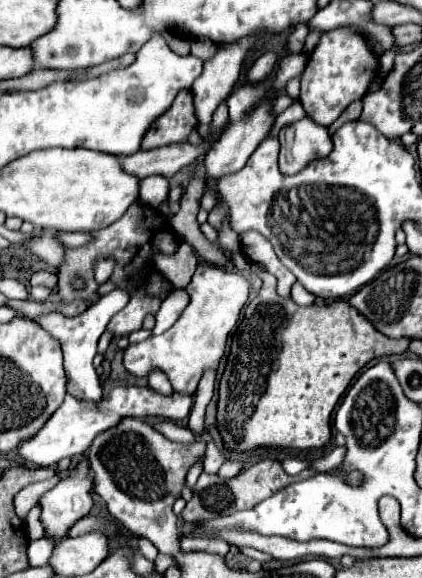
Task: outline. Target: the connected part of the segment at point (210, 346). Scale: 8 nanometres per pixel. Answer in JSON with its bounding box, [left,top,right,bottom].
[124,264,248,394]

